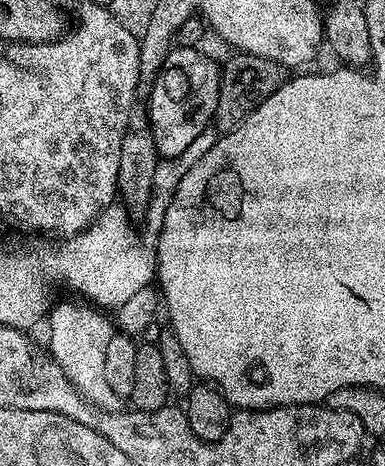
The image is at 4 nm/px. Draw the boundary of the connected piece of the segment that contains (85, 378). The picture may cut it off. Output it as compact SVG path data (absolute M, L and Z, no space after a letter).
M61 302L50 309L47 316L50 355L83 397L87 392L113 392L104 375L104 361L106 347L115 333L114 325L102 311L86 303L78 303Z

